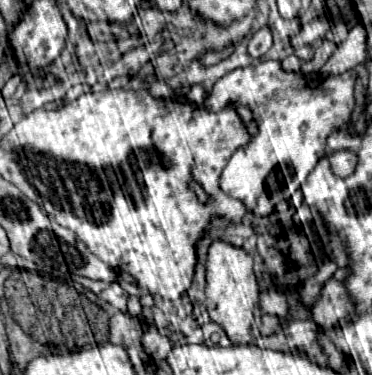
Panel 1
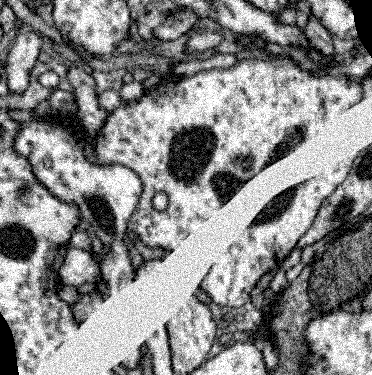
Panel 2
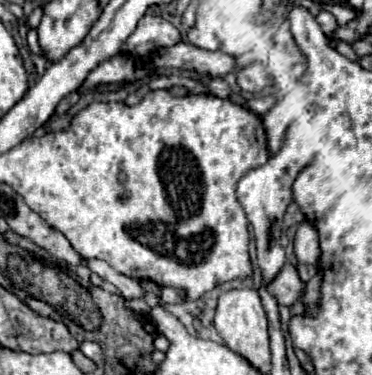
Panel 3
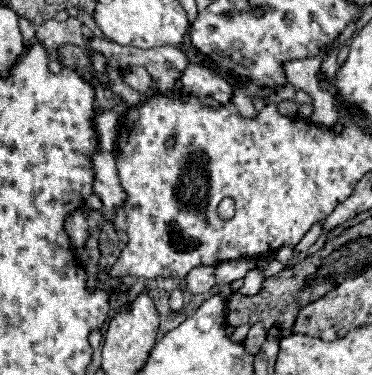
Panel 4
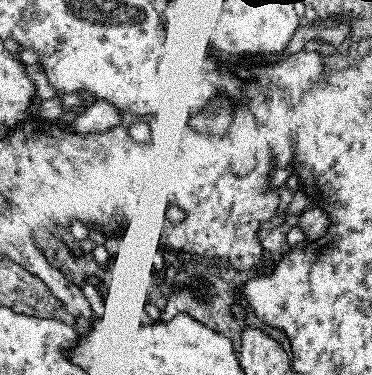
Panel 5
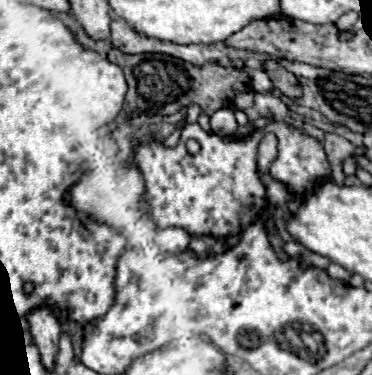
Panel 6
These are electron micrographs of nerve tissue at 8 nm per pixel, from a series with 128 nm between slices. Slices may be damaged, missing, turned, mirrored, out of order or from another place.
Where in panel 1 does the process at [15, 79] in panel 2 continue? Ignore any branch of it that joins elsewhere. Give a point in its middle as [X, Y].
[289, 3]

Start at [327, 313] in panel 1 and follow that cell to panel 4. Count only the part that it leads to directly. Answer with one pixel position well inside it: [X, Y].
[284, 174]

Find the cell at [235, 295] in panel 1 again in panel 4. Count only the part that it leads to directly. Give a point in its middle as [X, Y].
[130, 337]

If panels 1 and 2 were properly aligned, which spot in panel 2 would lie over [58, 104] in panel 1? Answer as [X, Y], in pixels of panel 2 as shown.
[274, 59]

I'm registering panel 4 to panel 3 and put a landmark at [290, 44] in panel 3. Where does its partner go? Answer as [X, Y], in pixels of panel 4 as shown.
[74, 50]

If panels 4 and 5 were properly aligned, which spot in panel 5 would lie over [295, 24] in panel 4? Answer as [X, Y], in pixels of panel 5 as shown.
[55, 22]

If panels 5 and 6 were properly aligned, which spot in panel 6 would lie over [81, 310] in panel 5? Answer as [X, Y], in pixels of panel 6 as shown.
[240, 32]

